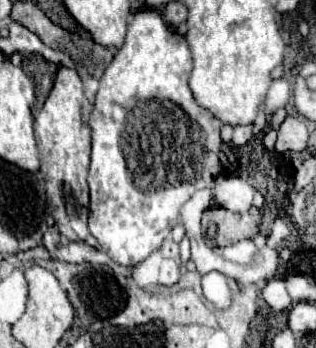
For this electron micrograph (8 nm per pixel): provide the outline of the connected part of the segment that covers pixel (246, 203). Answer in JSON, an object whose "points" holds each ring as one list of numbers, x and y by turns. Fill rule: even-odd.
{"points":[[231,176,225,180,225,186,215,192,213,200,231,212,247,212,253,204,253,194,255,188,249,182,239,176]]}

